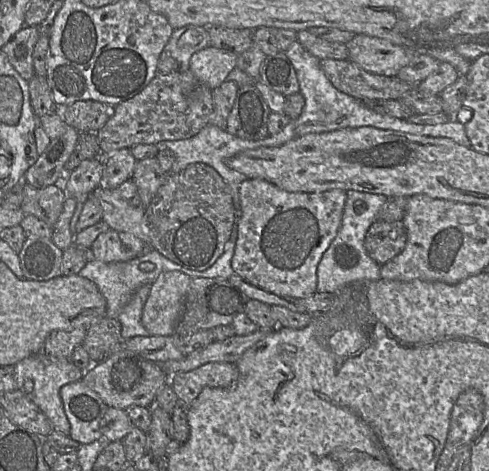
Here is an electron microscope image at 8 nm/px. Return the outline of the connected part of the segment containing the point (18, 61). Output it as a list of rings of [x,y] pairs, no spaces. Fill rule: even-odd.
[[[24,26],[3,47],[11,65],[26,81],[34,76],[33,50],[39,39],[36,26]]]

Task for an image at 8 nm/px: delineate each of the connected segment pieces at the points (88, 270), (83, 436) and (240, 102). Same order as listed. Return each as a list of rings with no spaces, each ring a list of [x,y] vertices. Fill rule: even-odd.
[[[147,248],[142,254],[136,255],[126,262],[105,263],[95,259],[89,259],[84,268],[77,274],[92,281],[106,299],[106,317],[117,319],[123,307],[130,301],[136,291],[143,285],[152,285],[158,276],[164,272],[179,271],[194,279],[194,270],[184,268],[160,254],[154,249]],[[142,263],[153,263],[153,271],[141,270]]]
[[[81,380],[64,385],[60,397],[70,423],[69,436],[79,444],[102,440],[101,420],[108,406]]]
[[[255,84],[240,87],[227,118],[226,131],[246,140],[262,140],[268,133],[270,109]]]

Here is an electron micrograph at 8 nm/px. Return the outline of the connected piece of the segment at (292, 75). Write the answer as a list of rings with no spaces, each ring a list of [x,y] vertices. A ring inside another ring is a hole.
[[[283,51],[266,56],[260,68],[259,80],[285,97],[299,92],[295,69]]]

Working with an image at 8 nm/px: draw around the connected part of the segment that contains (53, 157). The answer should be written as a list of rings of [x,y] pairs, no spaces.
[[[68,125],[61,136],[51,139],[46,150],[26,171],[26,185],[44,188],[61,184],[66,175],[65,164],[75,149],[79,134],[78,130]]]

